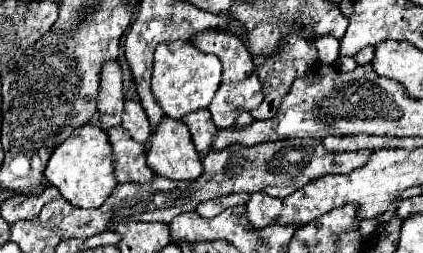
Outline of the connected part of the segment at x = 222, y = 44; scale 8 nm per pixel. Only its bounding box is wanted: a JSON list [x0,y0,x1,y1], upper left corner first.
[191,29,263,129]

